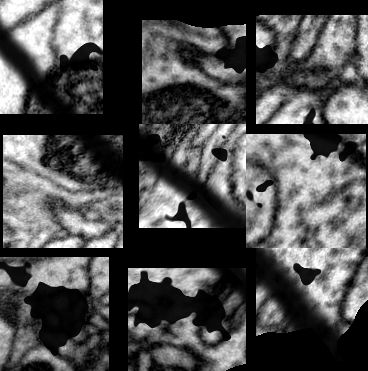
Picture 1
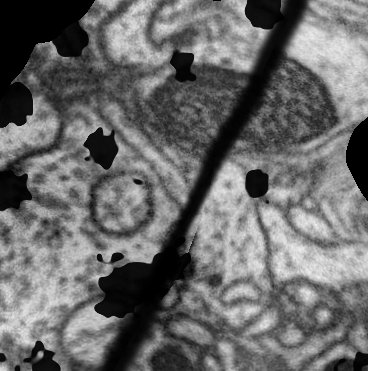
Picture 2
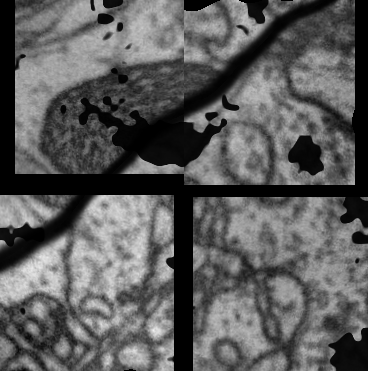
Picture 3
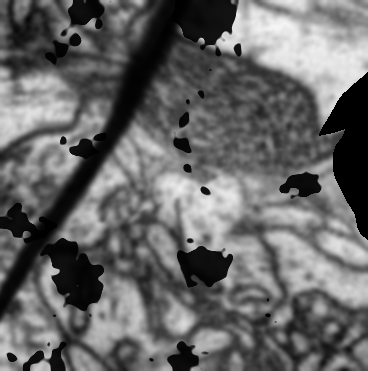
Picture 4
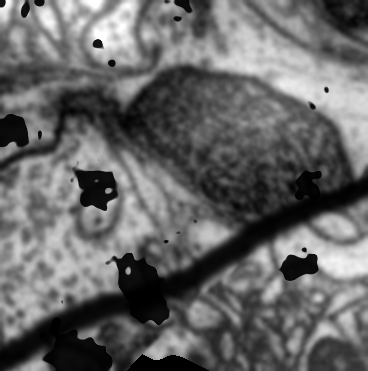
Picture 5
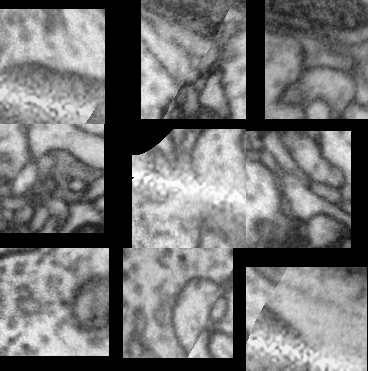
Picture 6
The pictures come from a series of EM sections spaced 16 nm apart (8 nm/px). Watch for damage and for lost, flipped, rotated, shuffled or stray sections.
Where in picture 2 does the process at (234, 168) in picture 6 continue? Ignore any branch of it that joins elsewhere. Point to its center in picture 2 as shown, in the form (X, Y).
(126, 40)

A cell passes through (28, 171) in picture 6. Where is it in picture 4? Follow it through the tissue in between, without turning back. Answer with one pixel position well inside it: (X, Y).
(306, 270)

